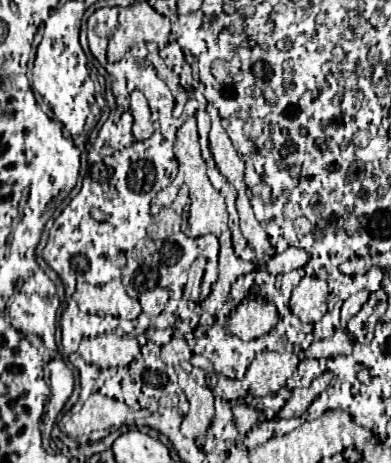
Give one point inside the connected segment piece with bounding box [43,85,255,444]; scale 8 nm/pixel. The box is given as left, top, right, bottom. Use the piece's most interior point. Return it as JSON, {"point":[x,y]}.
{"point":[94,241]}

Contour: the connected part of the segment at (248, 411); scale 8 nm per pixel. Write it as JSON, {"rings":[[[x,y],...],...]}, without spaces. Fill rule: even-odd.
{"rings":[[[235,403],[232,406],[232,411],[238,433],[242,436],[245,436],[251,430],[255,422],[258,424],[265,420],[264,415],[259,410],[246,404]]]}

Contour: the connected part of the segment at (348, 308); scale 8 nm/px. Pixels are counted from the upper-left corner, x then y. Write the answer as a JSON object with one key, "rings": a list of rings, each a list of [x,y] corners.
{"rings":[[[366,290],[359,291],[351,295],[341,308],[341,327],[345,328],[346,323],[356,315],[363,304],[367,301],[369,292]]]}

